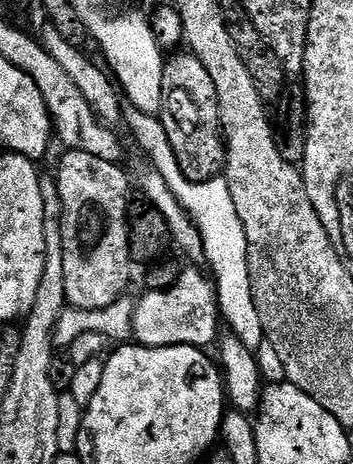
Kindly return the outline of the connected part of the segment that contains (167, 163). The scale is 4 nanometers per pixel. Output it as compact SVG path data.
M125 105L121 109L124 126L129 126L134 139L141 146L143 154L149 158L148 166L167 181L167 189L175 193L179 205L193 219L203 237L206 262L213 269L217 288L217 305L224 326L240 341L244 347L257 349L262 340L263 321L259 321L259 312L255 310L255 297L251 297L251 269L247 265L247 233L243 233L243 221L239 221L239 213L235 213L235 201L231 201L229 182L223 177L208 179L202 183L191 181L179 169L179 161L167 141L167 129L163 129L160 118L148 115L139 109Z

